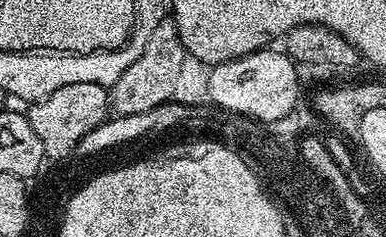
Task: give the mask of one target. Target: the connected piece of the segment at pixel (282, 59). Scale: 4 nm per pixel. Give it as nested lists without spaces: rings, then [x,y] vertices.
[[[272,49],[256,50],[244,58],[235,58],[233,62],[222,62],[219,66],[211,67],[207,71],[207,97],[212,98],[219,109],[246,112],[248,118],[261,123],[287,117],[297,109],[296,101],[300,98],[300,78],[296,75],[298,66],[287,53]]]

